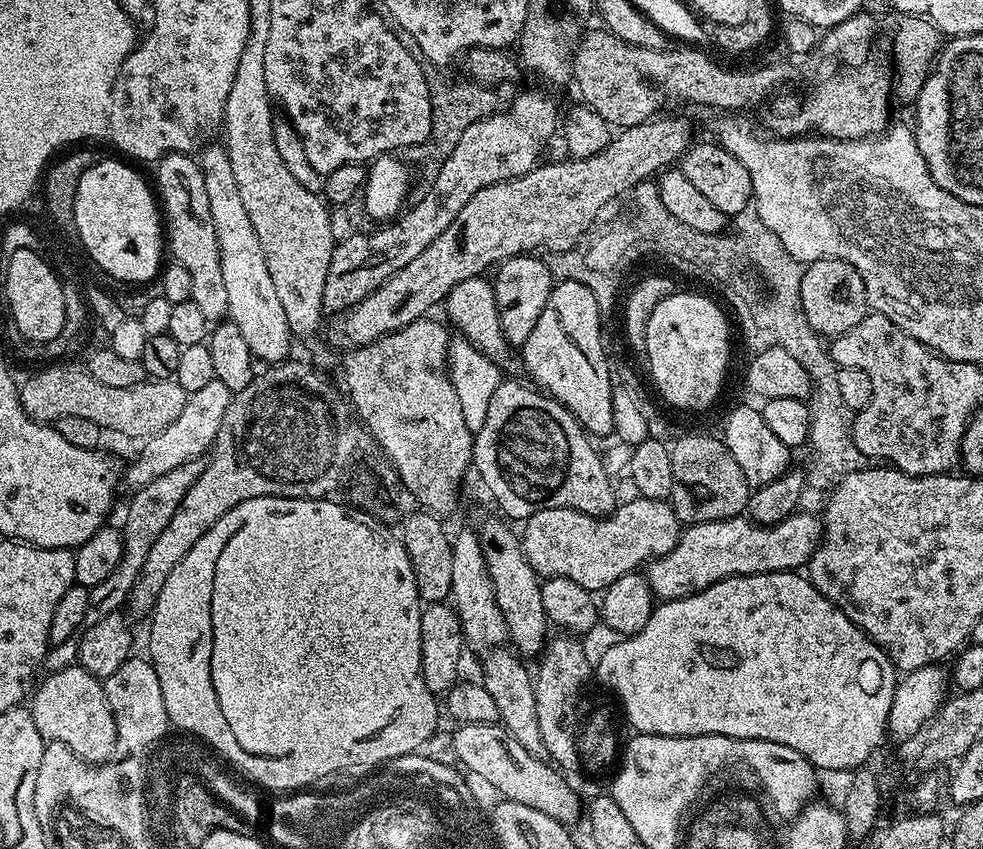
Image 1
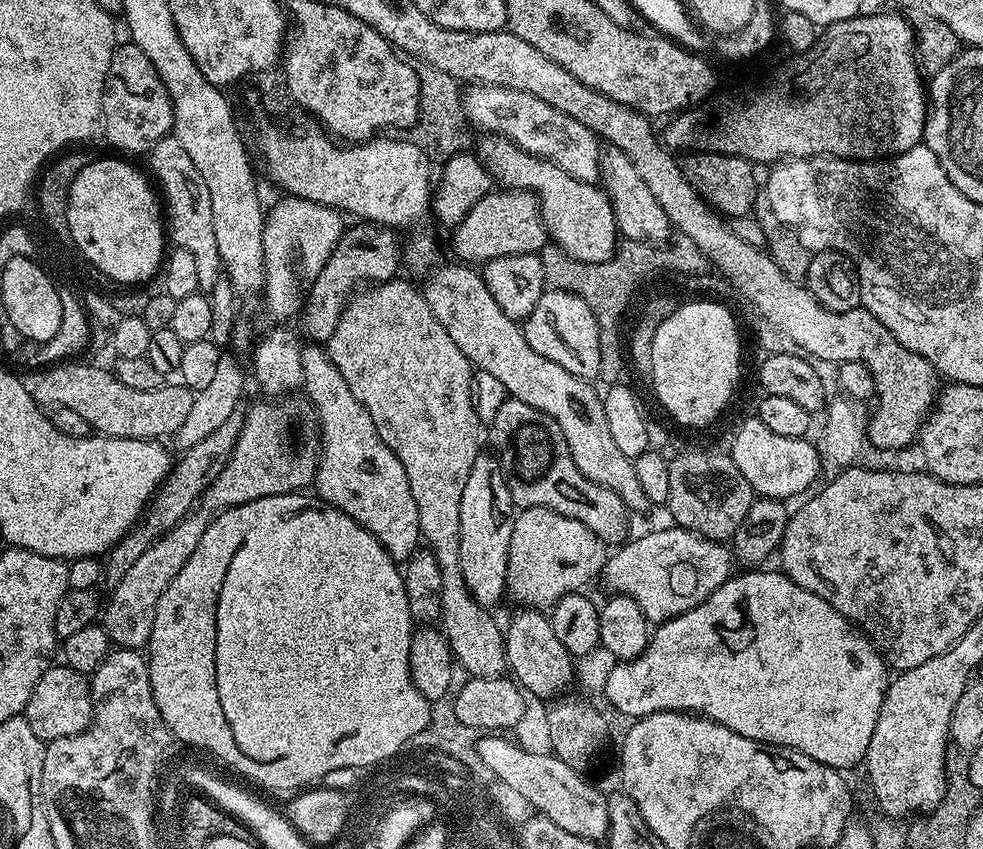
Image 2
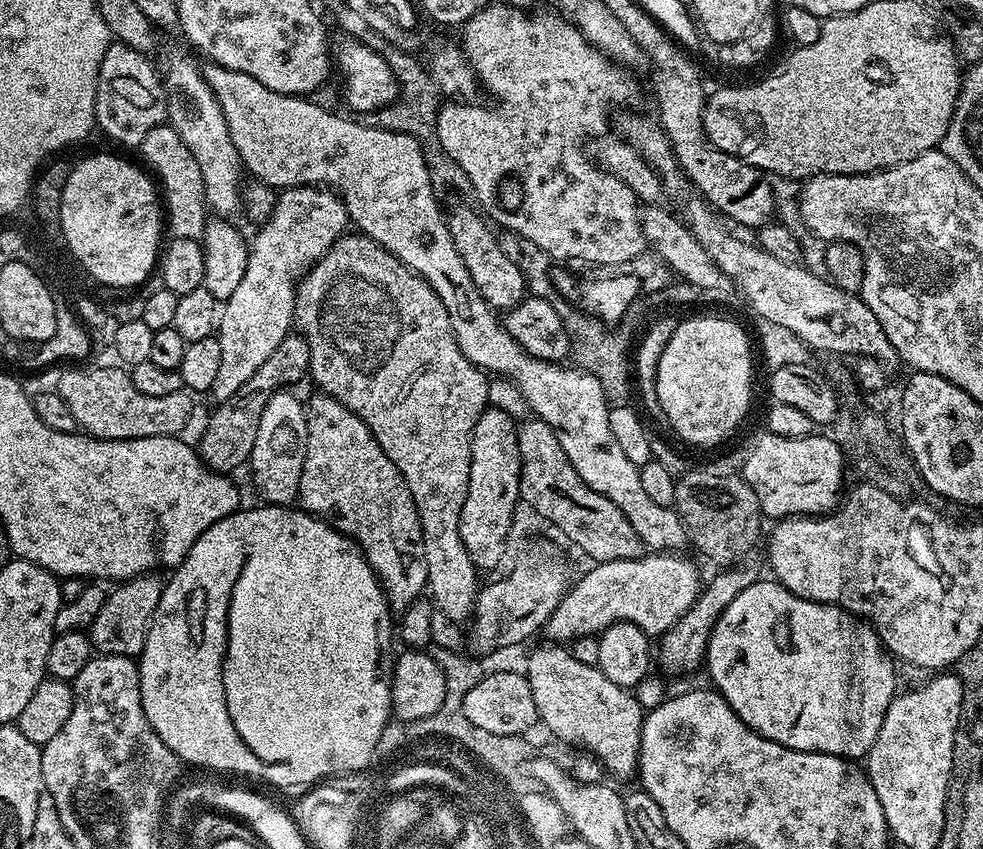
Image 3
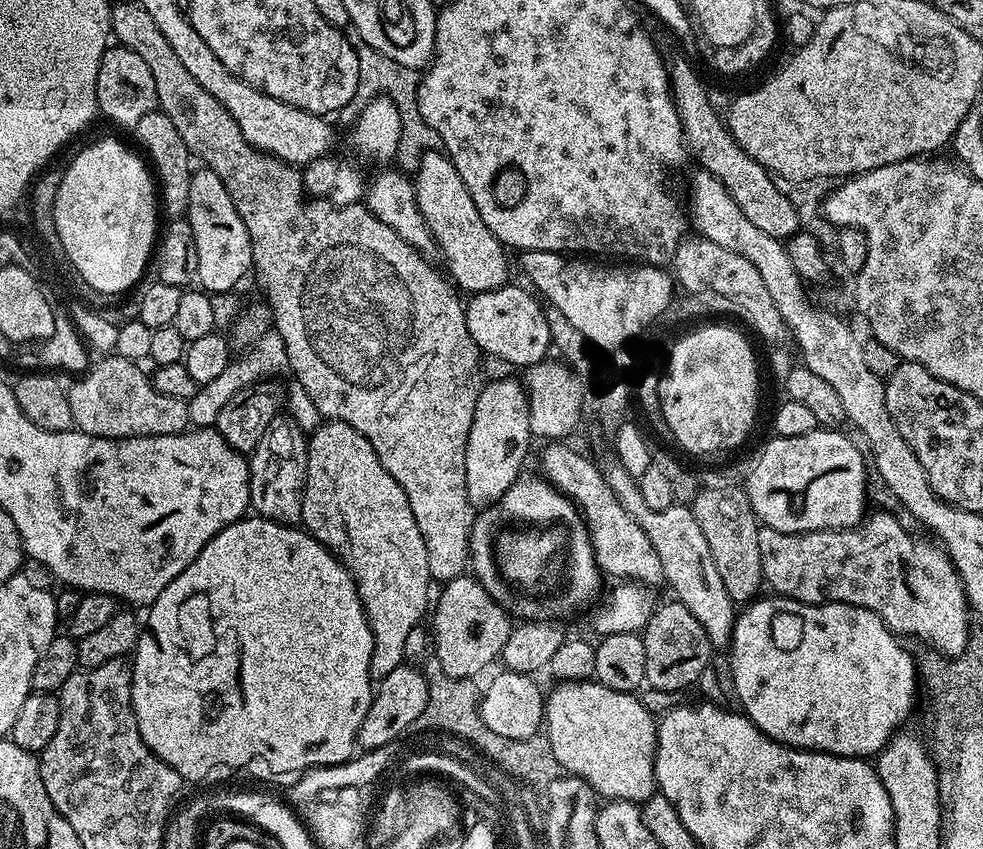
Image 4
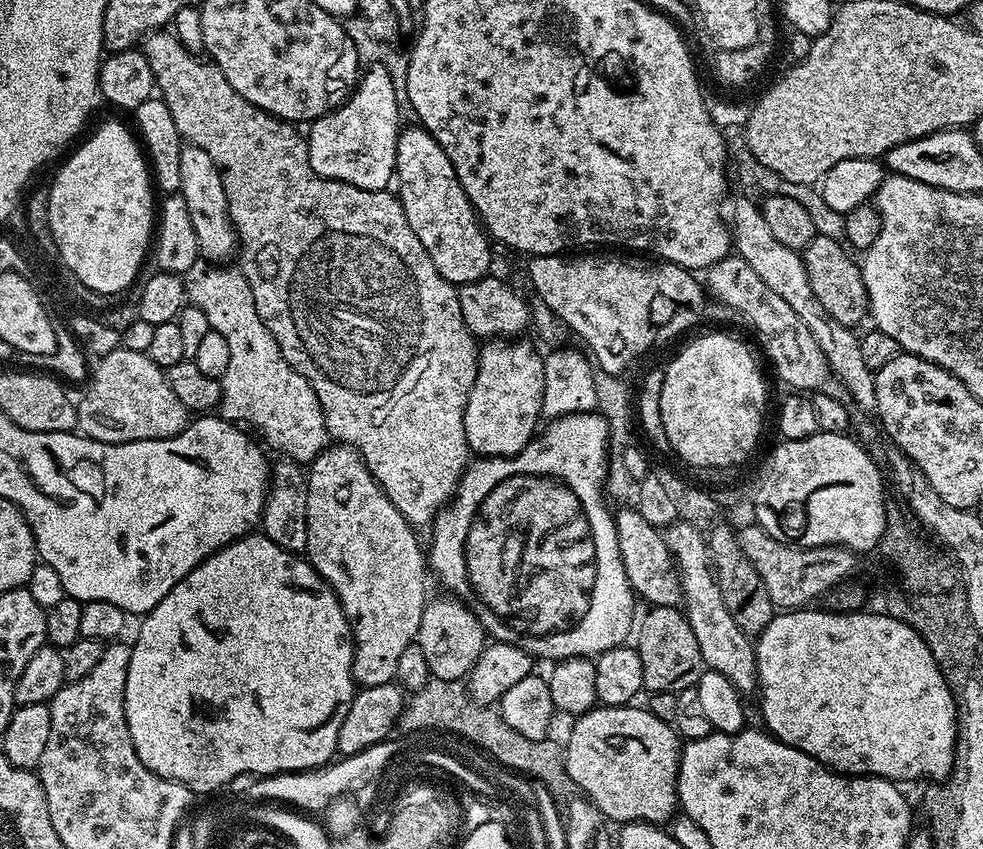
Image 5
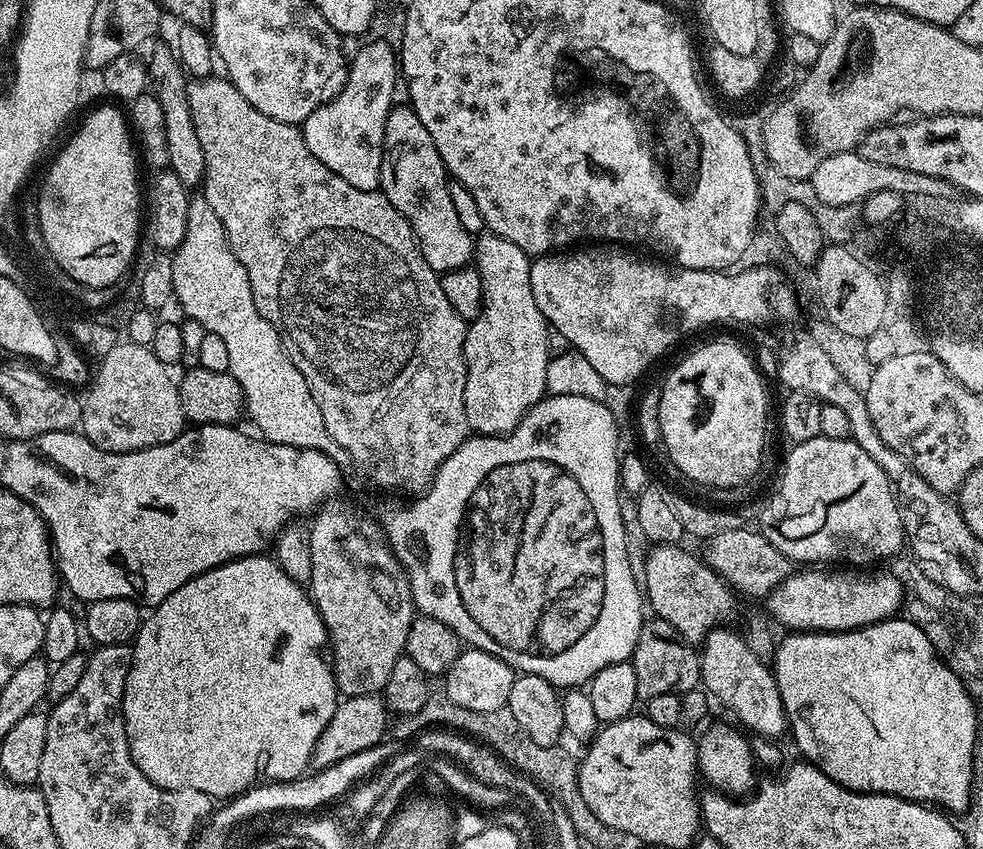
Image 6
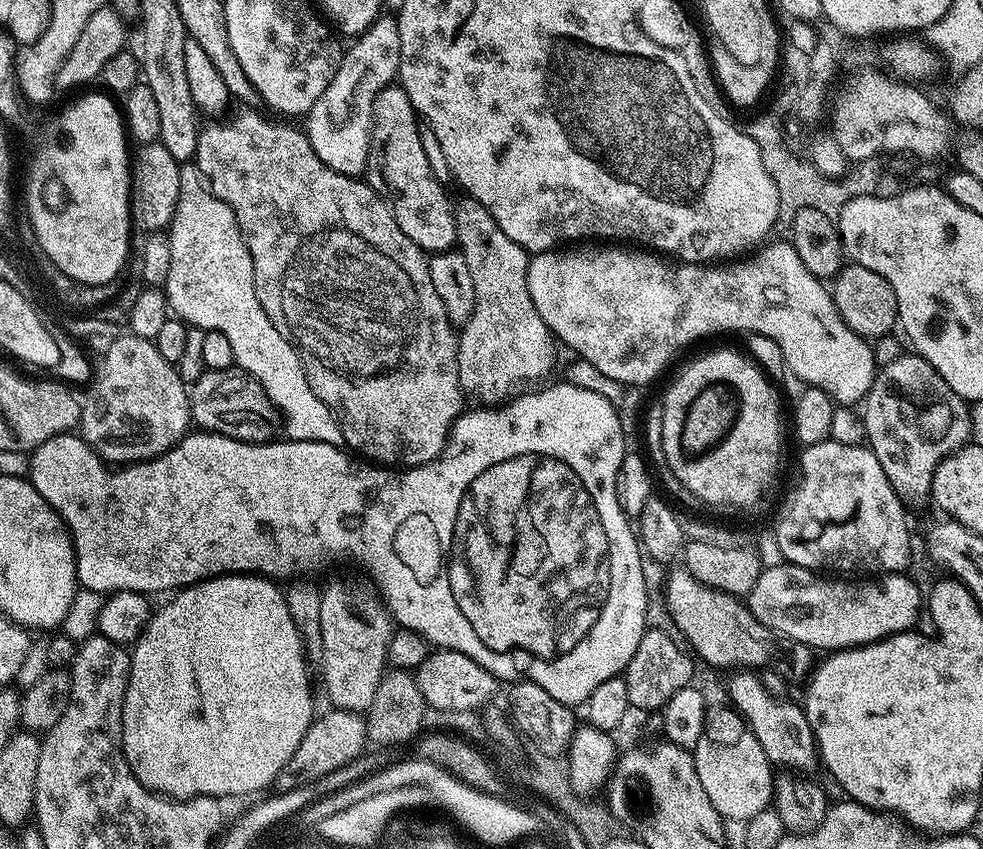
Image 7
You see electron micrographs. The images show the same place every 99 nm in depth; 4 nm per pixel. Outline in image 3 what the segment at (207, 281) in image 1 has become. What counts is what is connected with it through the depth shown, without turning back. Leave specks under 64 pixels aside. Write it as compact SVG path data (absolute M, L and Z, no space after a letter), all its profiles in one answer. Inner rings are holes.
M165 122L154 126L154 130L150 130L146 138L142 138L138 146L139 152L145 160L143 163L158 181L158 188L162 193L162 208L166 213L167 231L169 228L175 238L200 240L210 216L210 209L204 196L202 170L198 170L198 162L194 162L194 154L190 154L186 142L182 142L182 138L172 129L171 123Z

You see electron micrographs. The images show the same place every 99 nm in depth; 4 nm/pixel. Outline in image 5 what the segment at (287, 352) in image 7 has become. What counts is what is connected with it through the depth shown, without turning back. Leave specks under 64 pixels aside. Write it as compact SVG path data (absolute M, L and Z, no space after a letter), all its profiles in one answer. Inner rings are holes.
M198 262L183 277L184 294L187 303L193 308L202 310L208 319L211 331L222 334L230 345L230 366L222 378L222 391L218 412L225 420L253 424L274 447L289 459L301 466L311 465L312 461L329 447L330 437L324 421L324 411L306 378L298 374L280 356L280 347L276 339L266 330L262 318L258 318L258 310L254 306L254 294L250 290L250 282L236 266L213 266L208 262Z

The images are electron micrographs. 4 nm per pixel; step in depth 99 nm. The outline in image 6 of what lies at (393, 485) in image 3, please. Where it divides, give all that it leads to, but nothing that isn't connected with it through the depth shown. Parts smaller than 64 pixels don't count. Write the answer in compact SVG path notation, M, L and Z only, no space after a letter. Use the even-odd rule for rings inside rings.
M335 503L323 505L310 520L310 595L316 601L318 614L328 631L337 693L343 697L358 697L368 693L377 695L388 682L396 660L405 655L404 647L414 619L412 591L408 585L408 573L388 547L377 517L375 520L374 517L359 512L352 504Z

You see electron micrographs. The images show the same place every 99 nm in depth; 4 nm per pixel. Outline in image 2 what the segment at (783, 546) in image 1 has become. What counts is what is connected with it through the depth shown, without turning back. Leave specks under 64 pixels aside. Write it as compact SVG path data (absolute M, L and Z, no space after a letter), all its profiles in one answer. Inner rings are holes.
M679 526L671 527L619 545L604 561L602 573L609 593L634 598L642 606L642 614L656 626L706 602L734 572L733 549L727 543L707 540Z

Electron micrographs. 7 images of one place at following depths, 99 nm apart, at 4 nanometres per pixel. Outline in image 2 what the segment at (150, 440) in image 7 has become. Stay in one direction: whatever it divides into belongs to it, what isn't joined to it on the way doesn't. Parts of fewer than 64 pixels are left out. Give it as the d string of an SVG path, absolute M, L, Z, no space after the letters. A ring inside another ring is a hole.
M61 362L51 367L44 377L34 387L34 395L37 404L41 406L55 406L74 410L81 418L86 418L93 433L101 436L117 436L118 438L130 438L131 440L159 440L164 436L175 437L178 426L186 422L186 414L190 414L194 394L179 382L165 383L163 388L154 390L130 390L123 382L118 382L115 371L104 368L95 368L92 364L72 364L76 362Z

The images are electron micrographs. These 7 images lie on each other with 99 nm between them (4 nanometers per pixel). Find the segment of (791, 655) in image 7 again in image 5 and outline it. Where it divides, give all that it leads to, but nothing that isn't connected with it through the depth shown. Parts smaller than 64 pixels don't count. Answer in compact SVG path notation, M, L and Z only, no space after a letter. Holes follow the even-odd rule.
M623 508L615 513L616 533L618 534L618 550L622 558L622 566L626 570L626 578L630 582L633 593L646 605L675 608L681 603L681 590L676 562L671 550L667 548L665 533L661 529L650 526L646 518L635 508Z

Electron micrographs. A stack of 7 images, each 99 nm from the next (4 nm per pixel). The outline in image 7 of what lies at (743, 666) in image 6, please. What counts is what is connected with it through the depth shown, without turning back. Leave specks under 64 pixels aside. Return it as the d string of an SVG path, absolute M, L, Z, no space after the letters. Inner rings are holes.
M736 670L726 680L726 696L731 707L740 713L748 728L758 738L759 745L766 752L766 757L773 765L795 770L800 774L808 774L818 764L816 739L810 730L810 722L806 718L803 707L799 703L791 704L788 698L778 698L770 694L762 686L759 675L752 670Z

